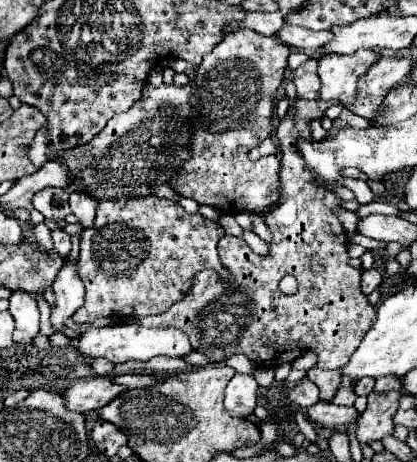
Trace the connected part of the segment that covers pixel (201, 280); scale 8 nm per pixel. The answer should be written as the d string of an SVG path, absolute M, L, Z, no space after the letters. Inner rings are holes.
M297 100L297 116L285 116L277 128L279 146L283 152L281 160L281 190L277 206L265 214L265 224L273 232L273 240L269 242L269 254L259 256L251 252L243 238L235 238L225 234L219 240L219 258L225 268L233 274L231 282L221 282L215 272L203 270L191 278L191 290L175 302L169 310L159 316L143 316L125 320L127 324L141 326L177 326L189 334L189 340L197 352L203 352L211 362L219 362L231 354L247 354L257 366L275 368L283 362L293 362L305 350L313 350L319 360L317 366L323 370L337 370L347 364L351 352L359 346L361 336L371 326L375 318L375 308L367 302L367 296L361 292L361 270L349 264L349 240L347 232L335 214L335 208L341 206L341 200L325 186L315 182L315 176L303 164L301 154L295 148L297 138L309 136L309 120L321 118L323 112L331 106L331 102L317 100ZM285 274L293 274L299 282L299 294L285 296L277 286Z

